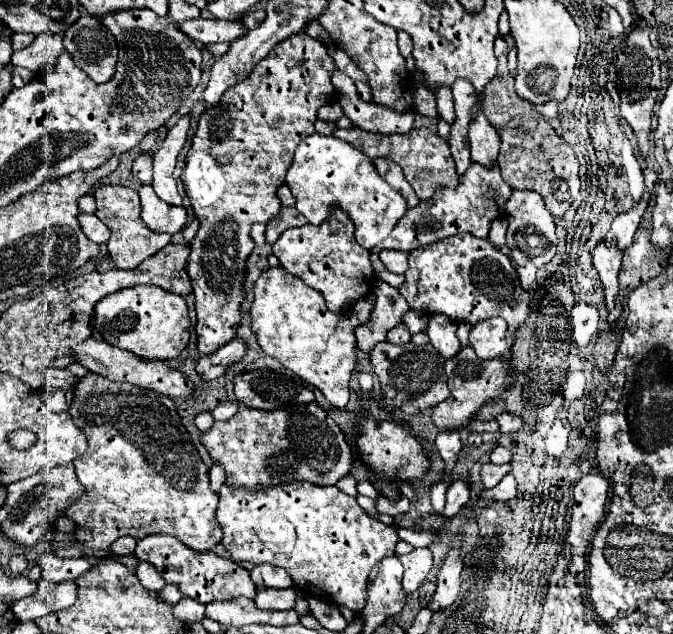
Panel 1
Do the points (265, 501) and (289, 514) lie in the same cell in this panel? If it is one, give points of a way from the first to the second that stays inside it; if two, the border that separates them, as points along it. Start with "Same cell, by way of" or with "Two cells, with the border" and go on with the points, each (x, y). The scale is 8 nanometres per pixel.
Same cell, by way of (273, 505)

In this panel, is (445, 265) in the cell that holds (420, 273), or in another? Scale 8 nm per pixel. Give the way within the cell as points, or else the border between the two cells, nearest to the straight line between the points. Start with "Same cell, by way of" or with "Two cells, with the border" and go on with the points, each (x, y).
Same cell, by way of (424, 271), (433, 275)

